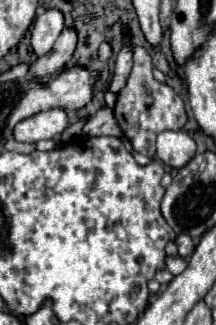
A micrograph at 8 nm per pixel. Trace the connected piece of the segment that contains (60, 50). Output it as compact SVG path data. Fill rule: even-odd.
M65 28L61 32L61 36L57 38L53 50L49 54L41 56L35 64L31 64L31 72L35 74L35 78L39 82L47 82L47 78L51 74L61 70L67 64L67 60L71 60L73 52L75 52L75 46L77 46L77 32L75 32L75 28Z

